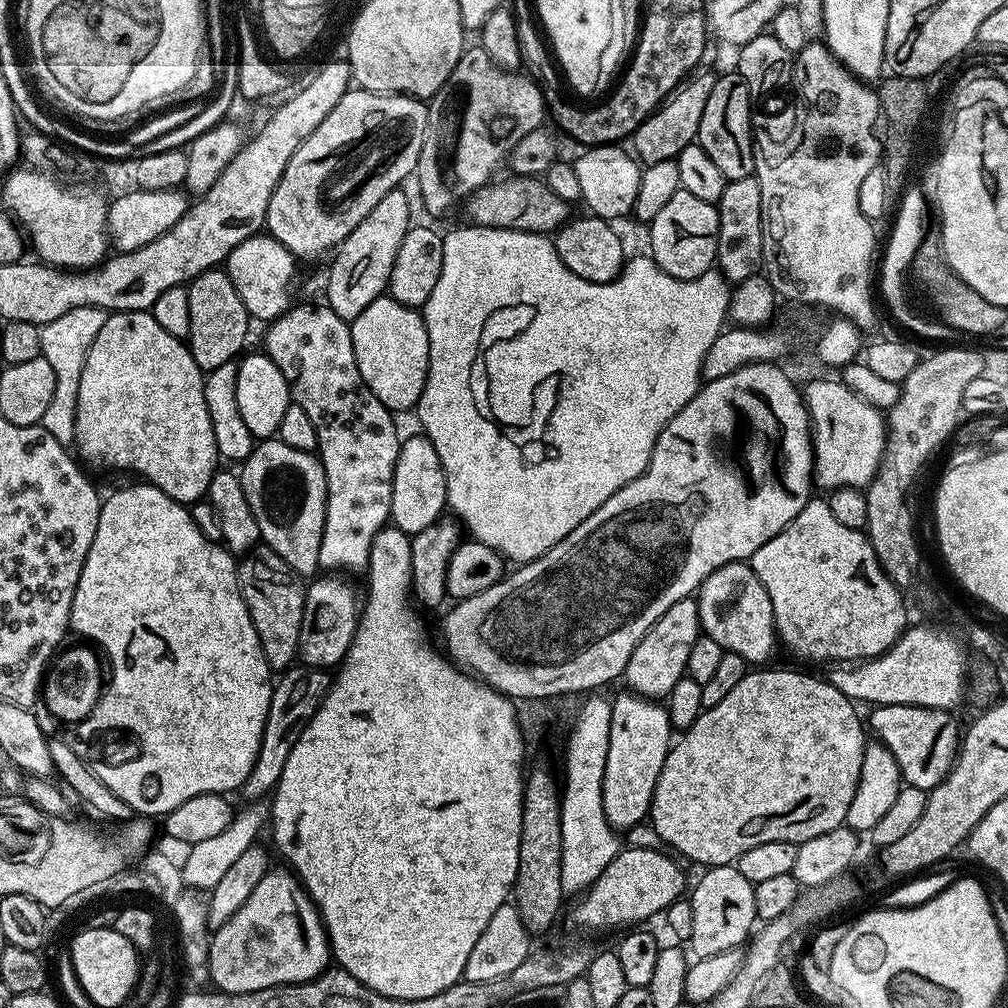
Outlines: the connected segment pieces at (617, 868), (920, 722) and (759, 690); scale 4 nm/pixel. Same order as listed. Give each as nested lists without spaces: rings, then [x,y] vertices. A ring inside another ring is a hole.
[[[625,847],[621,850],[614,862],[610,862],[610,866],[606,866],[600,877],[577,899],[581,900],[572,908],[573,922],[592,932],[604,932],[607,928],[628,930],[643,925],[640,924],[643,920],[659,912],[660,915],[667,913],[669,906],[685,892],[683,870],[671,860],[673,857],[667,851],[664,852],[656,848]]]
[[[882,704],[871,709],[866,724],[877,741],[890,750],[898,762],[900,779],[907,787],[931,792],[950,774],[956,753],[960,750],[962,728],[956,725],[951,711],[922,706]]]
[[[765,667],[763,670],[749,670],[742,682],[718,702],[718,706],[705,708],[700,717],[683,733],[684,736],[675,741],[668,749],[668,757],[662,766],[662,774],[658,774],[658,782],[654,786],[650,825],[669,844],[673,853],[681,852],[688,860],[703,866],[732,864],[746,850],[754,846],[762,846],[762,842],[790,842],[801,844],[810,838],[818,838],[818,834],[826,834],[826,830],[834,830],[844,824],[846,810],[850,810],[850,801],[854,798],[854,790],[858,790],[858,774],[862,774],[862,754],[866,743],[866,724],[856,713],[857,705],[849,700],[842,690],[838,690],[831,679],[819,680],[808,672],[791,672],[788,668]]]

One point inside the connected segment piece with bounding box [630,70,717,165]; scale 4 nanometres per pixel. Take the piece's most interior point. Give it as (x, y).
(667, 131)

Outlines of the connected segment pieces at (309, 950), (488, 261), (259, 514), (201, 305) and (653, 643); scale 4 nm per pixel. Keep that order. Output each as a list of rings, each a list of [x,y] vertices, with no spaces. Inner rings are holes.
[[[273,867],[268,871],[262,882],[258,882],[254,894],[250,894],[242,910],[238,910],[238,914],[234,914],[234,918],[230,918],[226,926],[211,933],[208,942],[208,978],[219,991],[234,996],[250,994],[254,990],[281,988],[284,984],[305,984],[307,980],[321,976],[329,967],[328,932],[320,919],[316,903],[312,901],[296,873],[284,868]]]
[[[467,227],[456,228],[453,232],[445,231],[443,233],[442,274],[438,274],[438,282],[434,285],[434,291],[431,292],[430,298],[424,303],[422,309],[426,334],[430,342],[430,354],[428,355],[426,386],[422,390],[422,398],[416,404],[414,415],[420,419],[420,424],[424,427],[421,428],[423,435],[428,437],[428,440],[434,446],[434,450],[438,450],[438,462],[442,462],[442,470],[446,478],[446,490],[448,491],[447,507],[451,511],[452,508],[456,511],[454,513],[455,519],[463,525],[466,532],[466,527],[468,527],[467,535],[473,540],[490,546],[496,552],[500,553],[505,561],[512,562],[512,560],[516,560],[515,563],[517,565],[528,564],[530,561],[538,559],[542,554],[546,554],[546,550],[550,550],[558,542],[562,542],[562,538],[566,538],[566,534],[570,534],[570,530],[574,530],[574,526],[578,526],[586,518],[590,518],[590,514],[594,510],[598,510],[598,506],[602,506],[602,502],[606,502],[606,498],[610,498],[622,486],[634,482],[634,478],[641,476],[648,468],[652,451],[658,442],[658,434],[662,434],[666,422],[670,422],[673,411],[686,406],[686,402],[690,402],[690,398],[694,398],[694,394],[700,391],[702,387],[700,365],[703,364],[704,356],[710,350],[710,346],[714,346],[714,338],[718,338],[722,329],[725,327],[726,313],[730,299],[730,284],[716,270],[702,274],[696,280],[679,280],[663,272],[656,265],[656,261],[648,254],[636,256],[633,260],[632,257],[625,259],[623,270],[613,280],[599,284],[598,282],[590,282],[586,278],[578,278],[578,274],[574,274],[574,270],[570,270],[566,266],[566,262],[562,262],[558,250],[552,245],[551,239],[545,233],[523,232],[517,228]]]
[[[269,438],[259,441],[253,447],[241,468],[244,469],[239,469],[238,475],[246,490],[246,502],[250,502],[254,518],[258,518],[261,541],[271,551],[277,552],[301,578],[315,577],[320,568],[318,550],[322,546],[322,530],[326,518],[326,478],[319,459],[313,453],[286,446],[286,442],[279,438]]]
[[[211,268],[209,272],[195,276],[187,285],[187,290],[190,298],[190,334],[186,343],[192,351],[194,362],[201,372],[207,374],[218,366],[233,363],[245,351],[243,348],[248,340],[250,317],[246,306],[242,306],[242,298],[238,298],[234,282],[230,282],[227,271]]]
[[[695,599],[679,600],[650,626],[650,630],[634,646],[630,654],[630,662],[626,662],[622,680],[631,691],[638,696],[664,698],[670,690],[674,690],[674,682],[678,682],[687,673],[690,650],[699,636],[700,619]]]

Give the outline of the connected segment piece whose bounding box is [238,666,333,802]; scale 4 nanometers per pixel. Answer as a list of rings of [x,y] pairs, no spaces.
[[[293,666],[275,681],[254,770],[250,770],[246,782],[238,789],[239,795],[244,795],[248,799],[246,801],[263,801],[275,789],[277,782],[282,778],[286,758],[290,758],[290,750],[294,750],[294,742],[298,742],[310,718],[314,718],[332,682],[333,677],[325,669],[307,666]]]

